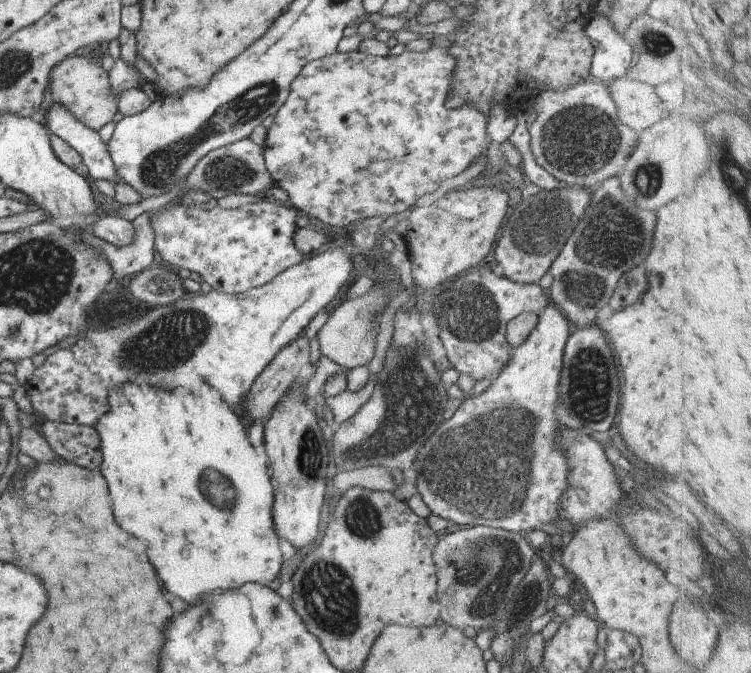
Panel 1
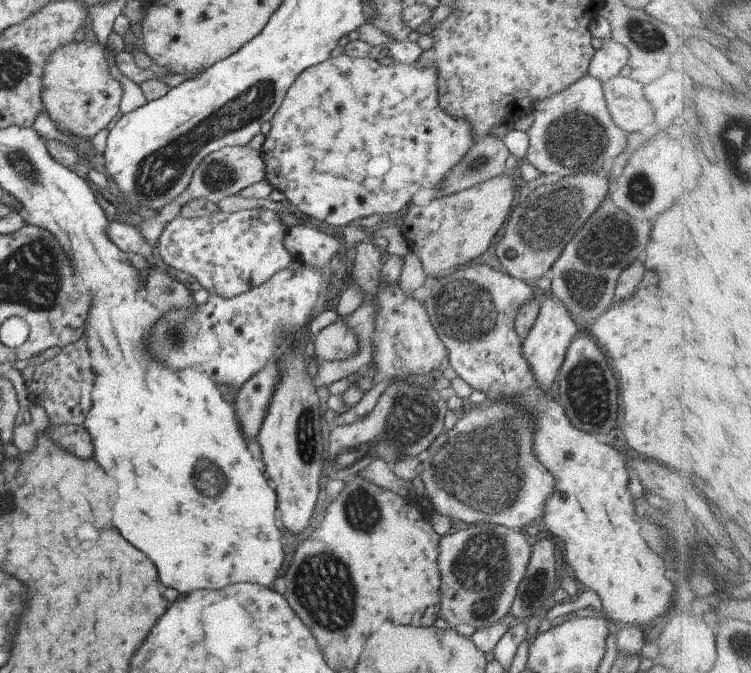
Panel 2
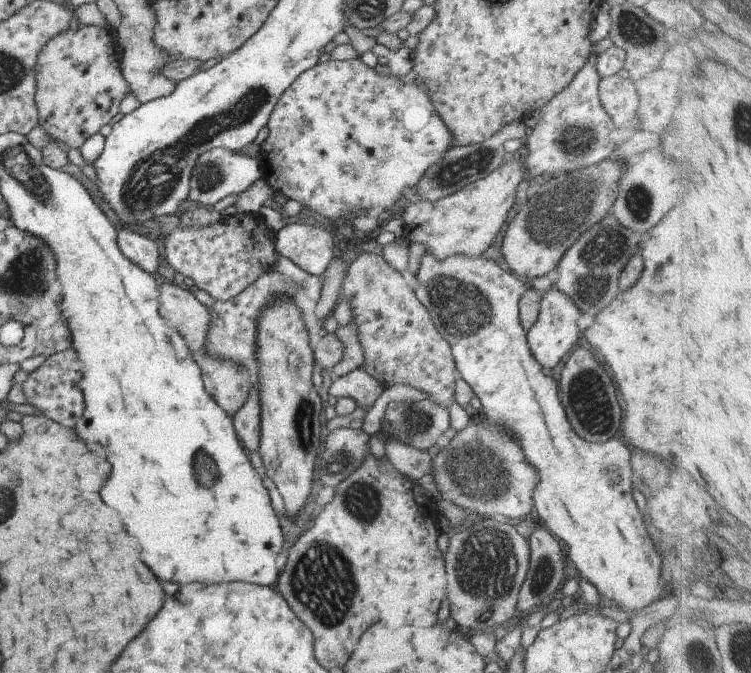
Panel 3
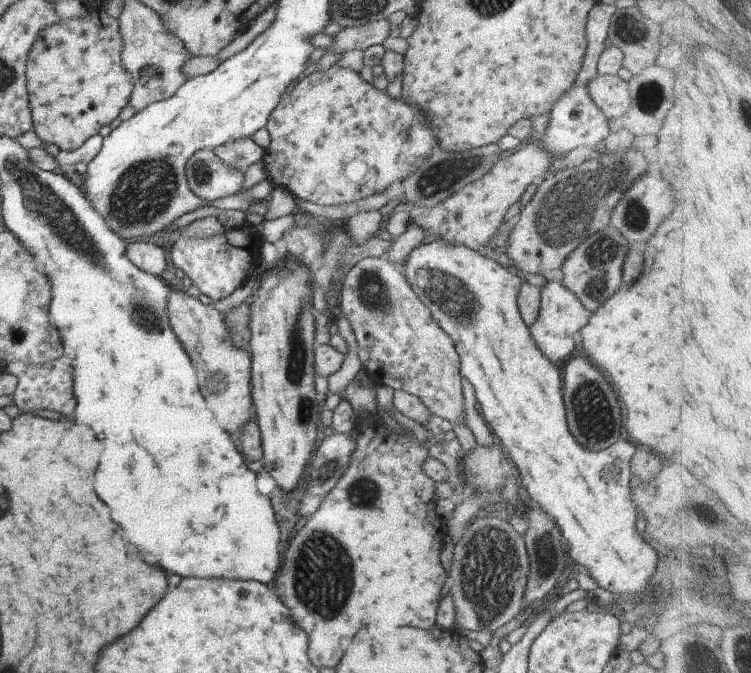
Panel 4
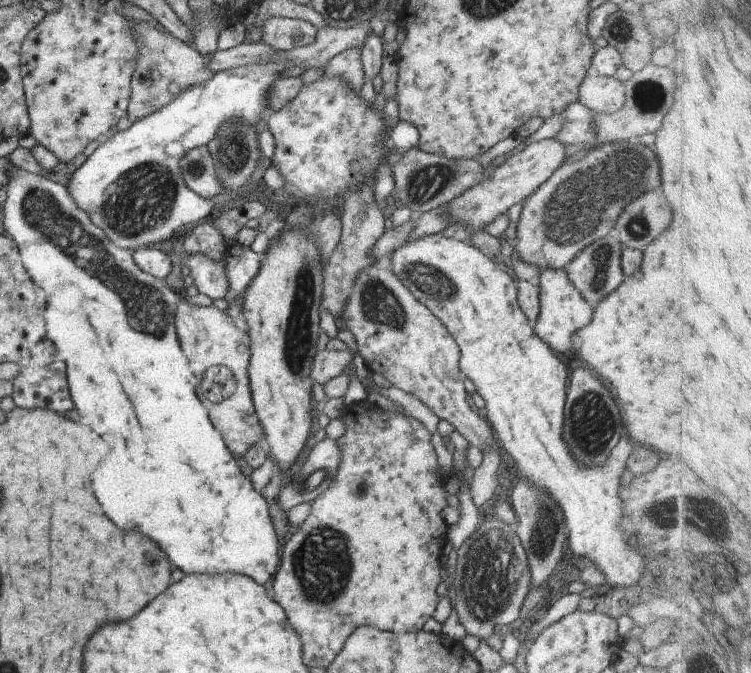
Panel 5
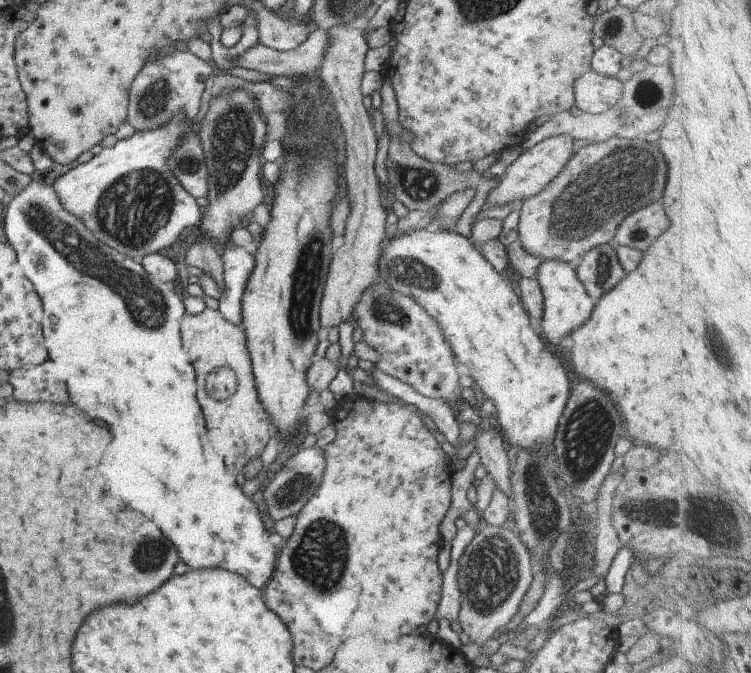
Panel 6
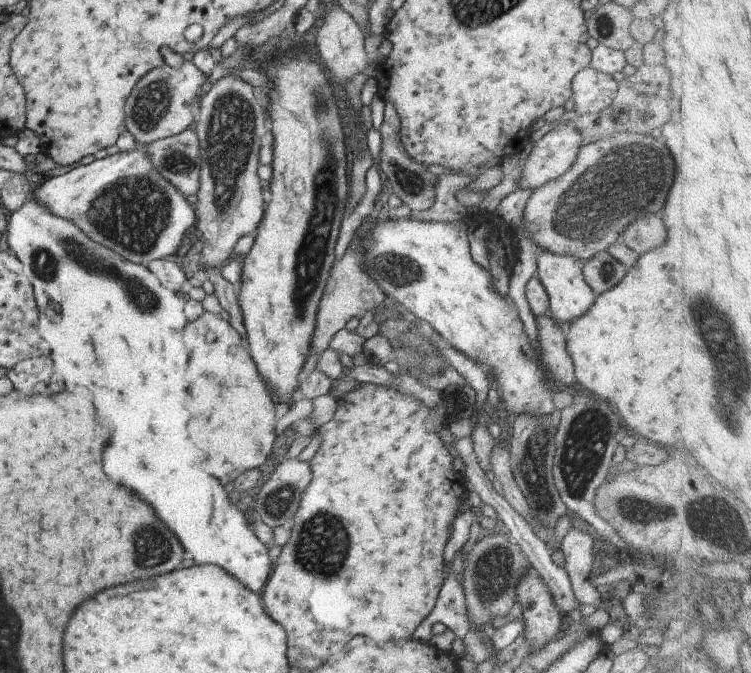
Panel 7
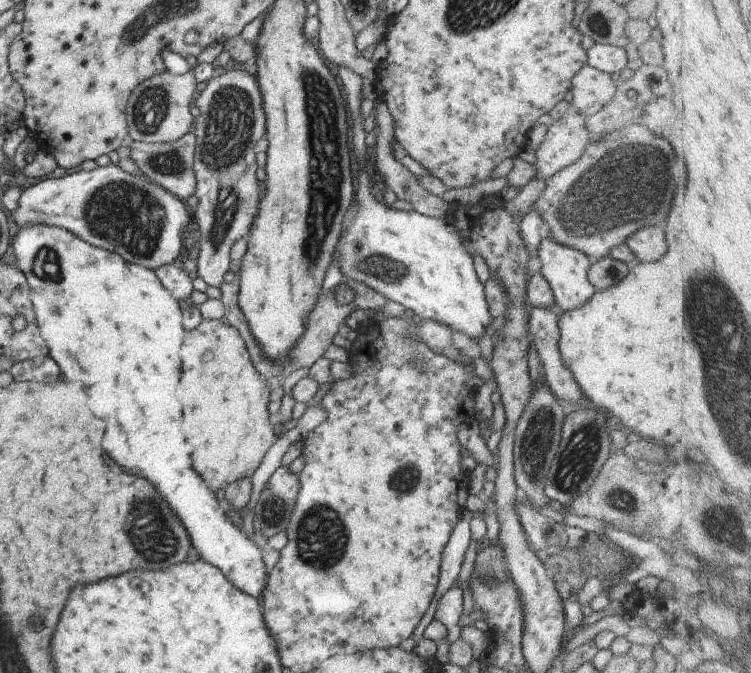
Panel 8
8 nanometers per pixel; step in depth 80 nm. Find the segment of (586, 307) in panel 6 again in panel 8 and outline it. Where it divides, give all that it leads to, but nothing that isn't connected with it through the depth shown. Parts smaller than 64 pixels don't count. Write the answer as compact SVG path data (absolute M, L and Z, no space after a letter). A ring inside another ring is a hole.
M542 232L536 255L541 265L538 271L551 287L555 309L558 312L575 309L576 306L583 305L592 296L595 290L587 278L587 271L592 265L592 260L581 251L558 243L545 232Z

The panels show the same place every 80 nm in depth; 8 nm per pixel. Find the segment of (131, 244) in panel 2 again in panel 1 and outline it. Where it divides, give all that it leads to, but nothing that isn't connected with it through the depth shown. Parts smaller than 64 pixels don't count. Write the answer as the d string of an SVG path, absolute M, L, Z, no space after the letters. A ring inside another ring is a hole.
M109 215L109 217L98 218L90 229L99 240L105 240L114 247L124 247L130 245L134 239L134 228L132 221L127 221L121 217Z

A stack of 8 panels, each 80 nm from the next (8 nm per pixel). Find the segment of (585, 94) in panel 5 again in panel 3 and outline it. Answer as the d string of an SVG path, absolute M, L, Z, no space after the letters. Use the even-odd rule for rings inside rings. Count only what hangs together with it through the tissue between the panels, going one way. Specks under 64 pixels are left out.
M613 75L601 77L598 79L597 90L601 106L615 128L635 126L633 116L637 108L637 96L631 82Z

